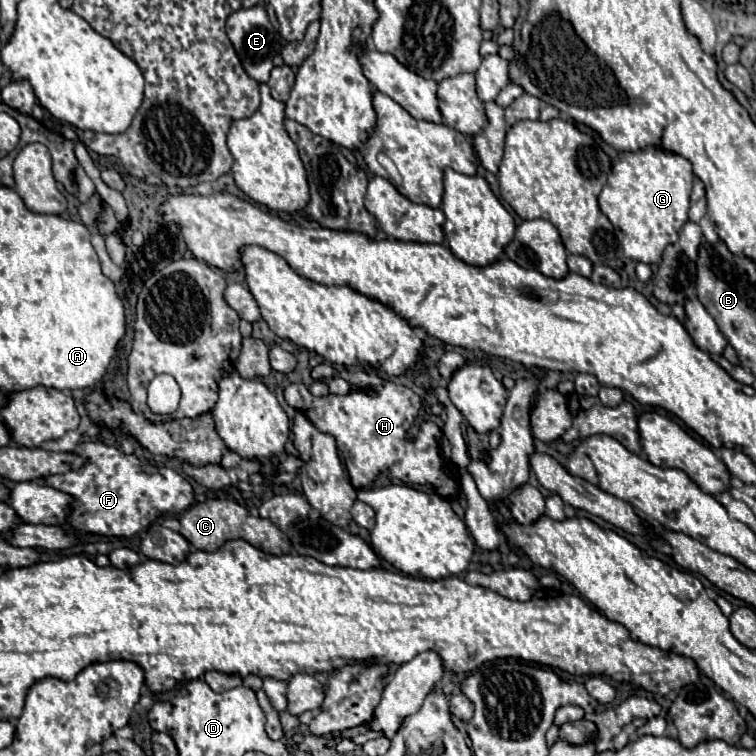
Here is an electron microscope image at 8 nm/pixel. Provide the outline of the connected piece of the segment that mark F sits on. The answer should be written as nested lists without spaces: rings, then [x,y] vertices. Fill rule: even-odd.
[[[80,443],[74,453],[86,457],[88,463],[78,471],[70,471],[70,483],[66,483],[62,475],[50,475],[44,479],[44,483],[58,489],[58,491],[64,491],[64,493],[70,493],[72,497],[76,497],[76,501],[72,503],[72,513],[68,517],[68,523],[78,533],[96,533],[96,535],[108,535],[108,537],[110,535],[132,537],[140,529],[144,531],[154,519],[158,519],[162,515],[166,515],[166,517],[180,515],[182,511],[186,511],[194,503],[194,491],[192,491],[190,483],[168,467],[166,467],[166,477],[164,477],[158,471],[158,467],[148,465],[148,463],[140,463],[140,459],[136,455],[126,455],[118,447],[110,447],[104,443]]]

